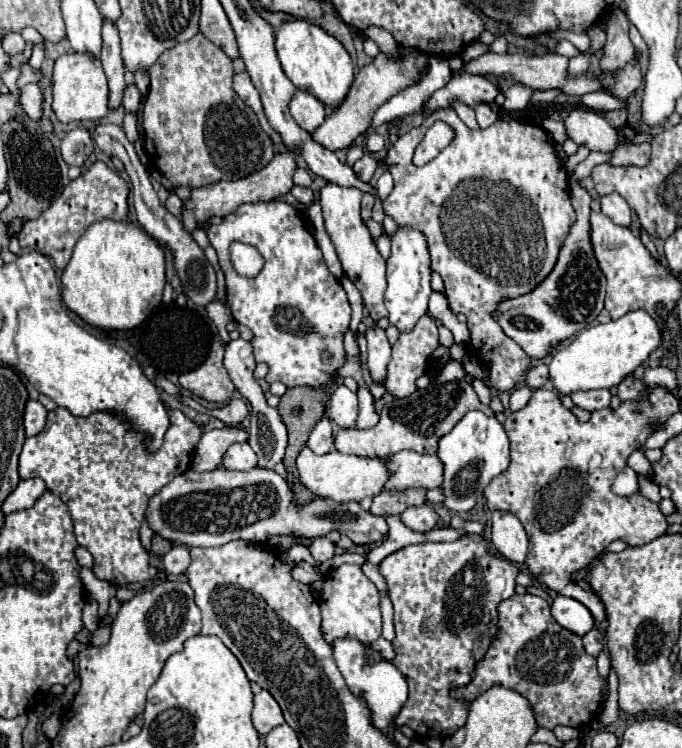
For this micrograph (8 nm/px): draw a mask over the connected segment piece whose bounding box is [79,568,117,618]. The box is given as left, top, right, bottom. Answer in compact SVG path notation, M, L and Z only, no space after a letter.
M81 568L79 570L81 574L81 582L89 594L89 598L97 600L99 602L99 618L103 618L107 614L107 604L109 604L109 598L115 596L115 586L111 582L105 582L105 580L99 580L93 570L89 568Z

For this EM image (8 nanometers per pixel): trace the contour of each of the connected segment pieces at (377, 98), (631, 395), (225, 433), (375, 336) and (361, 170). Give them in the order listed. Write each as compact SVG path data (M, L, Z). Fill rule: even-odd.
M401 48L399 60L389 60L383 54L379 54L369 66L365 66L357 72L355 82L353 82L349 94L345 96L345 100L335 108L335 112L331 116L327 116L327 120L315 132L311 132L311 138L331 152L351 148L355 144L355 138L369 130L377 108L419 80L419 72L421 72L423 64L425 64L425 56L419 52L413 52L409 48Z
M627 376L627 378L617 386L617 396L619 396L621 400L635 400L635 398L641 396L643 388L645 388L645 384L643 384L641 380L637 380L637 378L633 378L633 376Z
M221 428L221 430L203 432L203 436L195 448L191 468L197 472L215 470L221 464L225 450L235 442L247 442L247 430L243 430L243 428Z
M379 326L367 328L365 338L367 338L367 354L369 354L369 358L367 358L369 372L375 382L383 382L387 364L391 360L391 344L385 336L385 330Z
M365 152L363 158L353 164L353 170L355 170L355 174L357 174L361 180L369 182L371 176L375 174L375 170L377 170L377 160L375 160L375 156L373 156L371 152Z

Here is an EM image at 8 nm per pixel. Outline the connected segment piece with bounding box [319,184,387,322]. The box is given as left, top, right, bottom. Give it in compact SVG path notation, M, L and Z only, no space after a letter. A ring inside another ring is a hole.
M327 184L321 190L319 202L321 202L321 208L323 208L325 228L331 236L331 242L333 242L335 250L337 250L343 272L359 288L359 292L363 296L363 302L369 308L369 316L377 322L379 318L387 316L385 302L383 302L385 300L383 298L383 292L385 292L385 260L377 252L375 242L373 242L369 230L365 228L365 224L359 216L361 196L363 196L363 192L359 192L357 188L343 188L343 186L337 186L337 184Z

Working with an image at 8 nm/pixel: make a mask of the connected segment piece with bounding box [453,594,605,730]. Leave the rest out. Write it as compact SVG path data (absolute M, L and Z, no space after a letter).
M511 596L499 604L499 636L491 644L483 662L475 666L475 678L453 696L475 700L493 684L523 694L537 716L537 724L553 730L555 726L589 724L601 710L605 680L597 674L597 662L583 650L577 634L561 628L551 616L549 604L539 596Z

